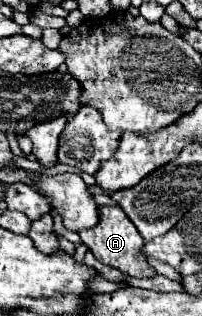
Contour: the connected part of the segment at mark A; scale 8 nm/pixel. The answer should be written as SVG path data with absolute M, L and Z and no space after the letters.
M103 206L101 208L101 218L99 224L95 228L87 228L83 232L79 232L83 244L93 252L93 256L111 268L117 268L119 272L127 274L127 276L135 276L135 278L153 278L155 270L147 264L147 258L143 254L143 244L145 240L139 236L137 228L131 224L131 220L127 220L123 208L119 206Z

